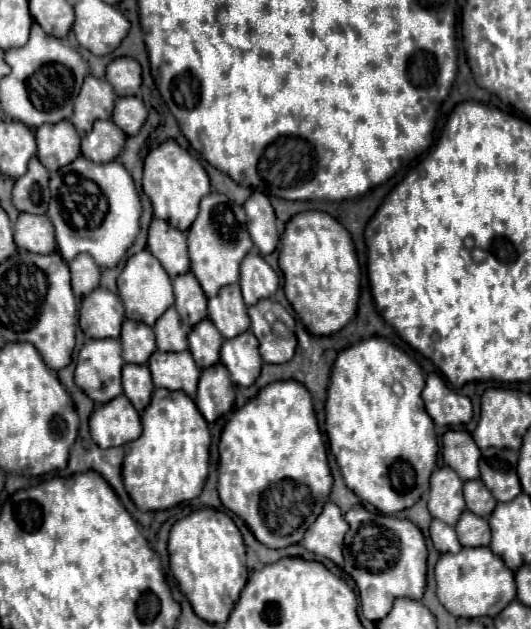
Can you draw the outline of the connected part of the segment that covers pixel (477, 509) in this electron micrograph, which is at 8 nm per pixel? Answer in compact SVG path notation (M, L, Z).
M473 479L473 481L465 481L463 485L463 495L465 495L465 503L467 509L473 511L475 515L489 519L493 507L495 507L495 499L493 495L487 491L487 487L483 485L481 479Z

